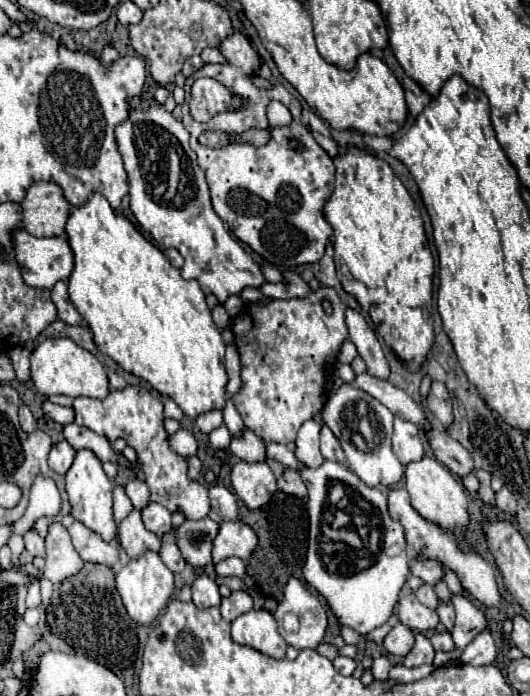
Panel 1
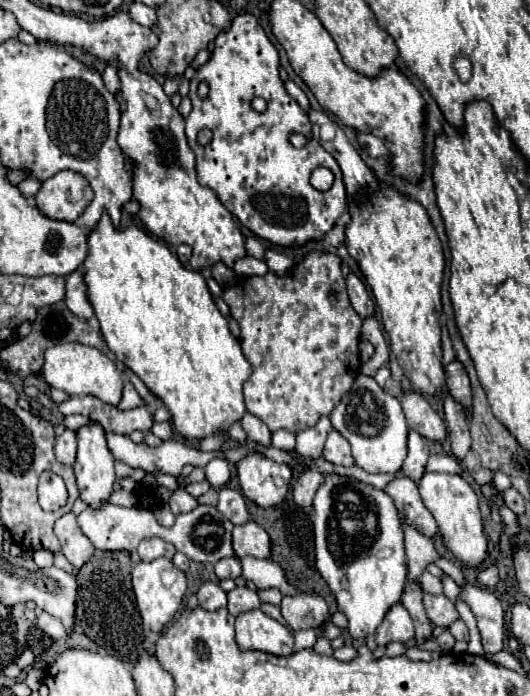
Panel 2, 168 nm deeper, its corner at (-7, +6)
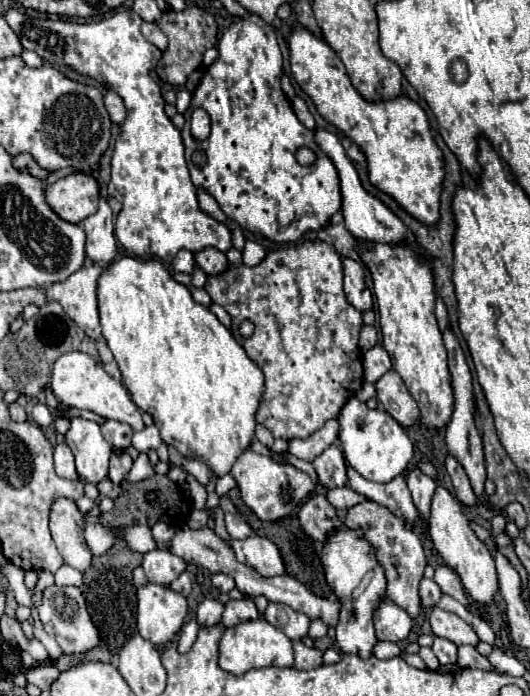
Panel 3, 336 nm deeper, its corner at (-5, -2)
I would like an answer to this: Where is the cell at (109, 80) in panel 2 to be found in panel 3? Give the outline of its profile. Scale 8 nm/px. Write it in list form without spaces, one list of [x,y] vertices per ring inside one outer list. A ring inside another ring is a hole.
[[[106,92],[106,96],[104,96],[104,106],[106,106],[106,110],[108,110],[108,114],[110,114],[110,120],[112,120],[114,124],[122,124],[122,122],[124,122],[124,118],[126,118],[126,108],[124,108],[122,98],[120,98],[116,92]]]

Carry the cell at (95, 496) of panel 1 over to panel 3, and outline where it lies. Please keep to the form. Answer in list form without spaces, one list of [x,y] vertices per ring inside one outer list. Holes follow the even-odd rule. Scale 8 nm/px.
[[[72,418],[66,432],[66,444],[76,456],[76,470],[90,484],[108,476],[108,460],[112,456],[110,444],[100,434],[100,424],[84,418]]]

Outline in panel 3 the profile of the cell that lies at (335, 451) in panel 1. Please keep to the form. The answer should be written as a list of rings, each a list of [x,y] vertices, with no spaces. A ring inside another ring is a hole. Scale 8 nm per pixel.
[[[330,446],[328,450],[324,450],[312,464],[314,464],[318,480],[324,488],[338,488],[338,486],[348,484],[344,454],[338,446]]]

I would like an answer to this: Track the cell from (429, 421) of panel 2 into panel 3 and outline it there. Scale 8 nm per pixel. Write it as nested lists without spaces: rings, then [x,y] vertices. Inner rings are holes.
[[[388,370],[376,382],[376,392],[378,392],[378,400],[384,406],[384,410],[390,412],[390,416],[394,416],[394,420],[398,420],[398,424],[412,426],[418,422],[418,418],[420,418],[418,406],[396,370]]]

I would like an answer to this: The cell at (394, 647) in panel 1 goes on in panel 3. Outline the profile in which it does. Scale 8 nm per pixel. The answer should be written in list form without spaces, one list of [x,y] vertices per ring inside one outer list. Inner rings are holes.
[[[382,598],[374,610],[374,628],[378,640],[400,642],[408,636],[412,628],[412,618],[404,608],[396,606],[392,600]]]

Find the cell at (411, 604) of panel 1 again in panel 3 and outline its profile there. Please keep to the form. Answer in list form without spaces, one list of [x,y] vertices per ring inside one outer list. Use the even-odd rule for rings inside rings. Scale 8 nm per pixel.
[[[434,606],[432,614],[430,614],[430,624],[432,624],[432,630],[436,636],[446,638],[446,640],[454,642],[456,646],[462,646],[462,644],[478,646],[480,644],[480,638],[470,624],[466,624],[462,618],[458,618],[452,612],[440,610],[438,606]]]

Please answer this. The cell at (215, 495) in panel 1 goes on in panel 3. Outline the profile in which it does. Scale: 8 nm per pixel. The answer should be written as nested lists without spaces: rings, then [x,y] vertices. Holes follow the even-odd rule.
[[[226,514],[226,530],[232,540],[246,540],[248,536],[254,534],[254,530],[236,514]]]

